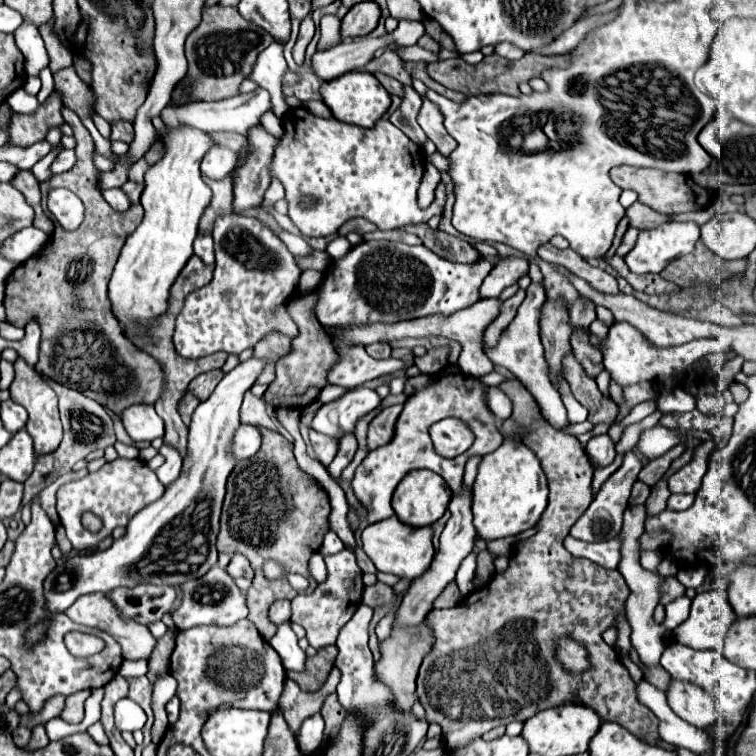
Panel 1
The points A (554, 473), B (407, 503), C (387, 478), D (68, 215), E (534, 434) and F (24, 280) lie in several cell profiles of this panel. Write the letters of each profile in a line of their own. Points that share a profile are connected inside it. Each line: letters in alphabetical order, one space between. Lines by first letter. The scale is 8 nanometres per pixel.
A E
B
C
D
F

